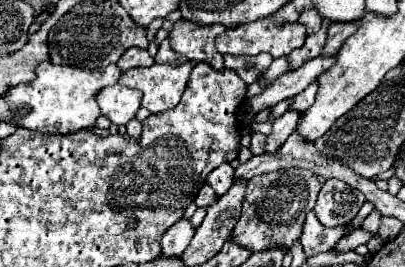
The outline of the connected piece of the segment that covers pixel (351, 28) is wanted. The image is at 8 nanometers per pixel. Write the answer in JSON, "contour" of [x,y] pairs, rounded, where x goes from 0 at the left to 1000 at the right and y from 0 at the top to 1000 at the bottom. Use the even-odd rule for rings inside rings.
{"contour":[[[869,75],[869,82],[849,82],[849,90],[820,82],[810,105],[810,150],[805,150],[795,202],[800,210],[815,210],[820,195],[830,202],[840,187],[840,172],[849,165],[849,150],[884,112],[884,97],[889,97],[889,75]]]}

